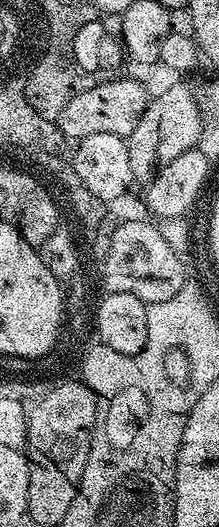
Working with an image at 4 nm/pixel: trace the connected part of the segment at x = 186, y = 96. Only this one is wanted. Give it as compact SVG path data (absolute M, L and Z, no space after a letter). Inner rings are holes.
M174 81L167 92L150 101L143 116L139 116L139 124L135 124L135 132L128 136L127 156L134 183L149 183L175 156L183 156L183 152L194 149L201 141L201 109L197 107L196 93L181 82L184 81Z

